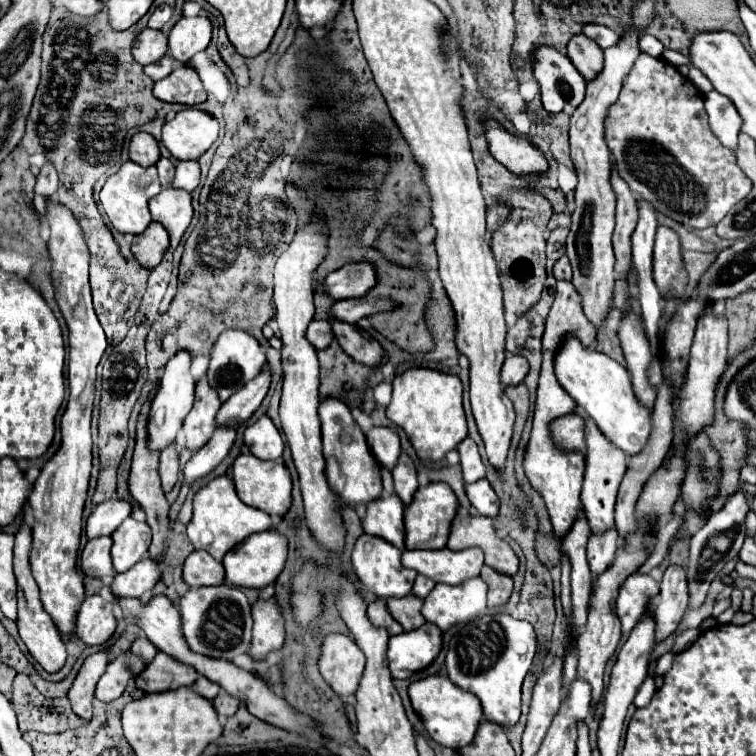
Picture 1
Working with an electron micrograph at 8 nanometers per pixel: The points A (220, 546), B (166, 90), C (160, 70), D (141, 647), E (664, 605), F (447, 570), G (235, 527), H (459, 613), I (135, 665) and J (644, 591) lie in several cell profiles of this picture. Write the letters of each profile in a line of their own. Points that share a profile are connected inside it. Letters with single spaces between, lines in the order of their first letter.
A G
B
C
D
E
F
H
I
J

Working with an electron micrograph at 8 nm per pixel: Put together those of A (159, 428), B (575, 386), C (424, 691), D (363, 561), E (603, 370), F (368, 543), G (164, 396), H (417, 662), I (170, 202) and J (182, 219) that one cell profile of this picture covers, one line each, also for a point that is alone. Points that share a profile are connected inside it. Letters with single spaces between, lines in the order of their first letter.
A G
B E
C
D F
H
I J

